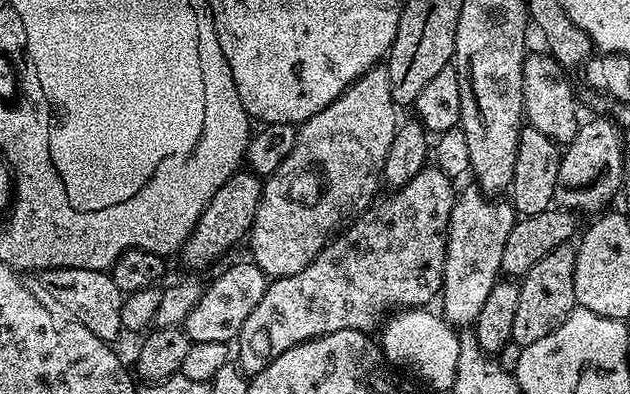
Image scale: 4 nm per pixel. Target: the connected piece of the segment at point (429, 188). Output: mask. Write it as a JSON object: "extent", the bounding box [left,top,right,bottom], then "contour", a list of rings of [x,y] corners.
{"extent":[235,165,455,377],"contour":[[[436,165],[426,166],[415,177],[411,177],[411,181],[407,181],[407,185],[390,190],[386,199],[378,198],[344,231],[330,239],[328,245],[311,261],[311,265],[307,265],[307,269],[299,269],[299,273],[295,273],[291,277],[272,280],[266,286],[263,299],[259,301],[259,305],[255,305],[255,309],[251,309],[251,317],[247,317],[247,321],[243,321],[243,329],[238,333],[235,340],[235,359],[245,375],[252,377],[259,374],[268,363],[275,361],[275,357],[279,357],[287,349],[291,349],[308,339],[323,337],[327,333],[335,333],[339,329],[355,329],[369,333],[374,330],[373,326],[376,328],[382,322],[386,313],[392,312],[394,309],[421,309],[429,305],[432,299],[434,302],[441,294],[441,282],[445,268],[445,236],[449,234],[449,218],[455,198],[453,185],[455,185],[454,180],[446,176]]]}

